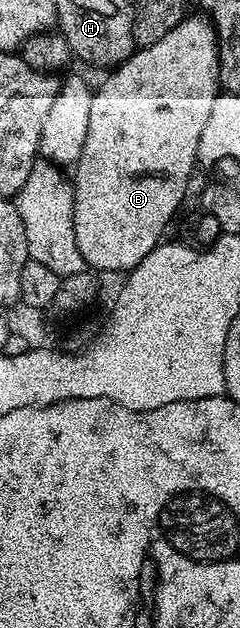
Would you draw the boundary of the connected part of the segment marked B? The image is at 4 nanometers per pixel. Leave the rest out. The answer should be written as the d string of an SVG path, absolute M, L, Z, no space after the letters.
M186 16L182 22L176 24L166 36L157 40L151 46L135 49L134 54L109 71L110 74L102 82L102 87L92 93L92 104L88 108L88 132L84 136L84 148L80 152L80 160L72 174L74 183L74 231L76 232L76 248L80 248L80 256L84 256L87 267L91 271L122 270L129 272L137 266L163 241L162 233L166 225L174 218L174 213L182 206L186 198L186 189L190 186L190 177L194 174L194 166L198 162L198 145L200 132L203 131L212 113L214 98L220 93L220 79L218 77L218 36L213 22L209 17L192 18Z

